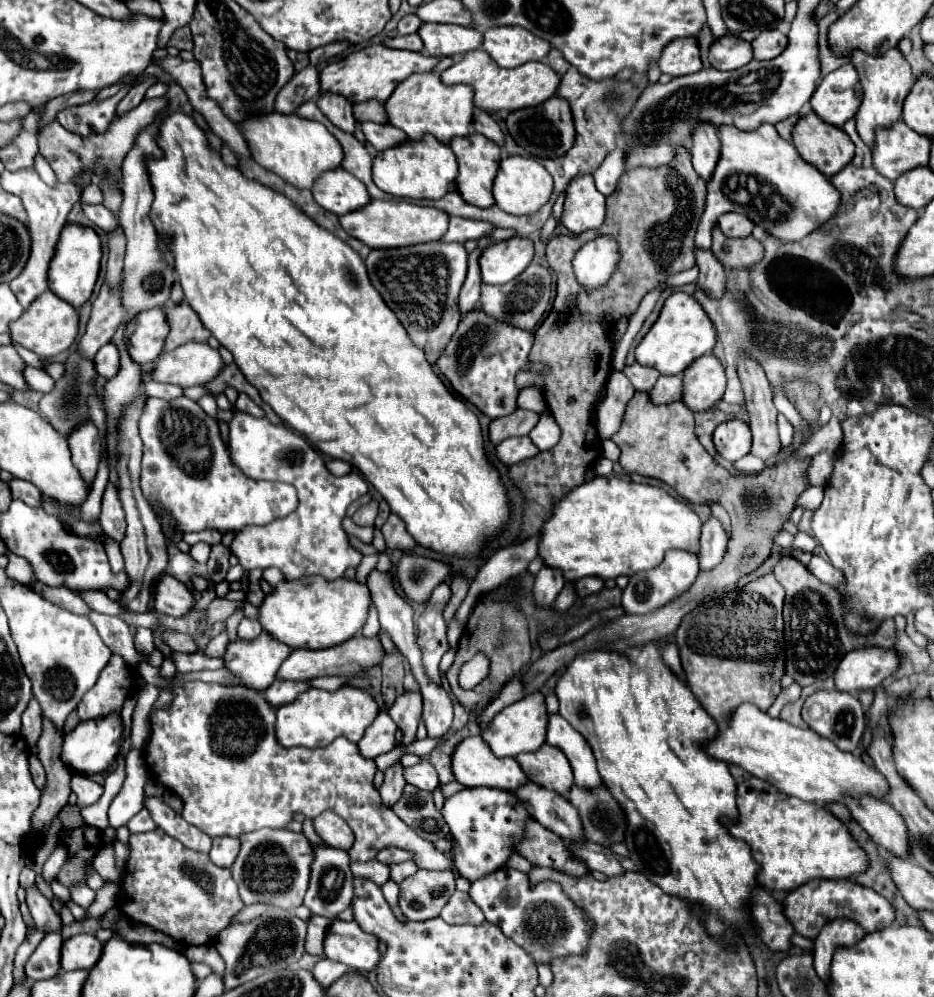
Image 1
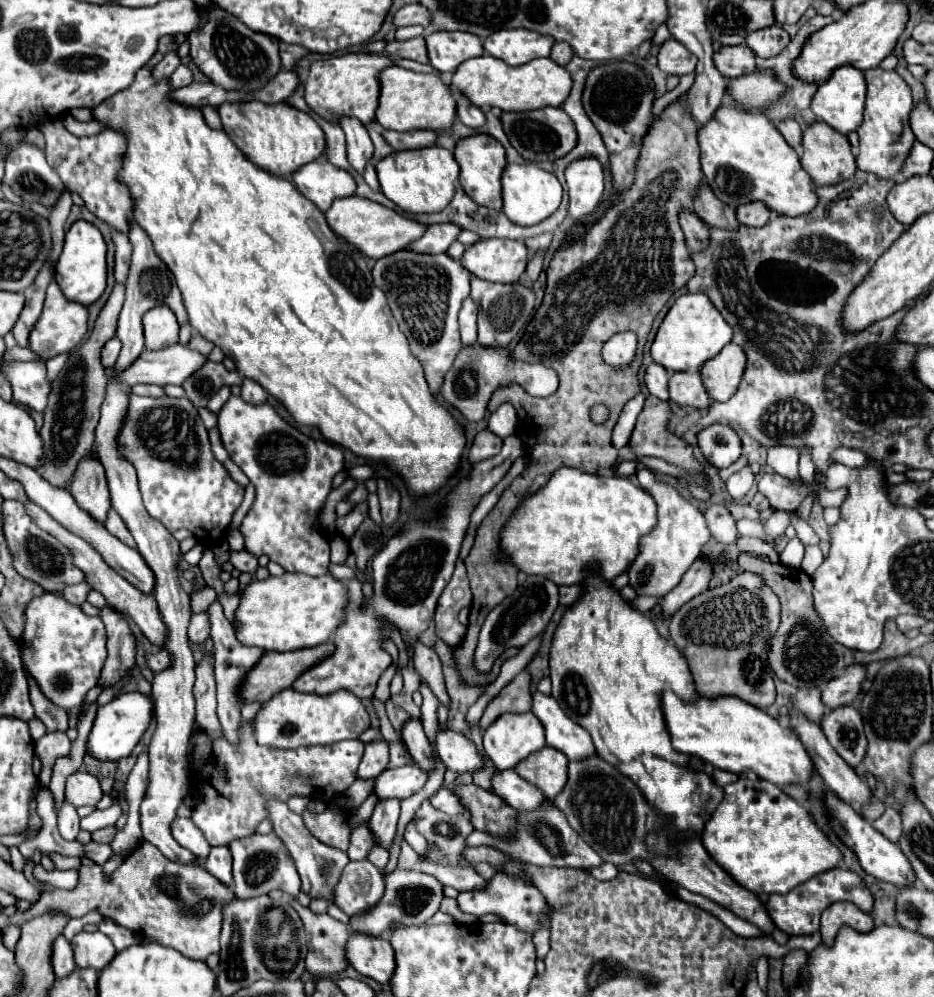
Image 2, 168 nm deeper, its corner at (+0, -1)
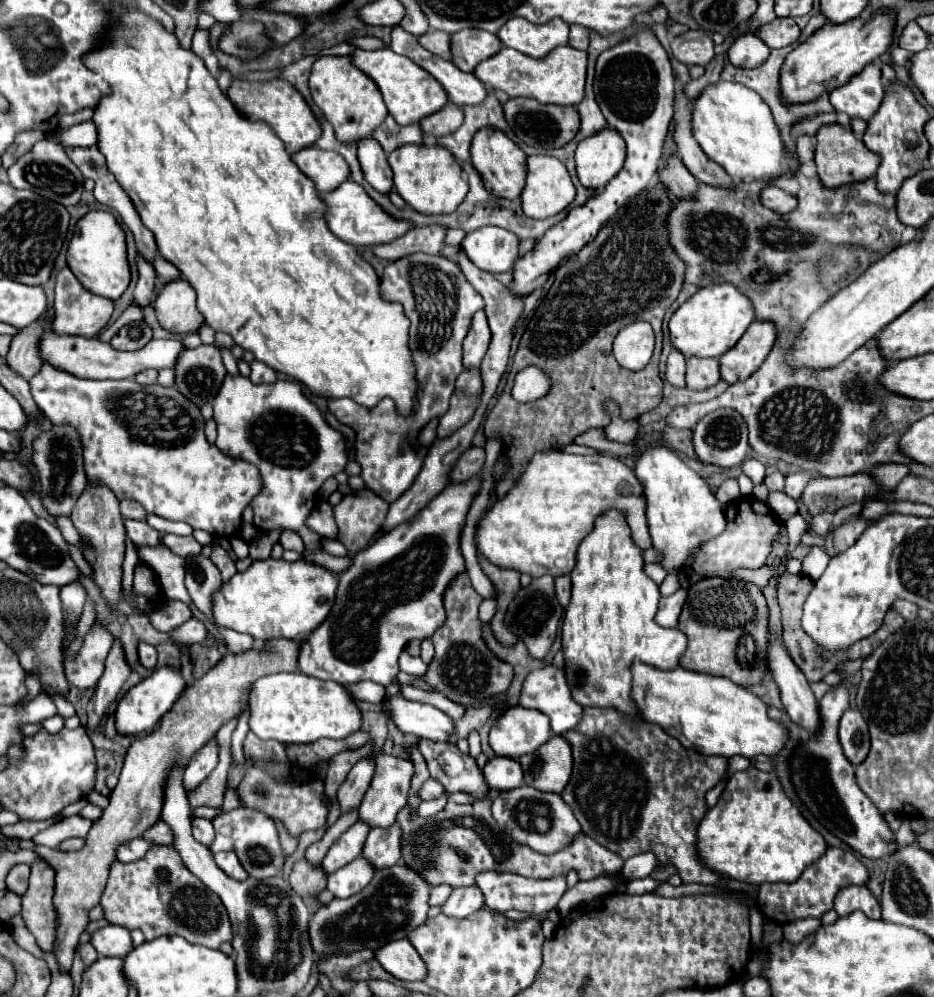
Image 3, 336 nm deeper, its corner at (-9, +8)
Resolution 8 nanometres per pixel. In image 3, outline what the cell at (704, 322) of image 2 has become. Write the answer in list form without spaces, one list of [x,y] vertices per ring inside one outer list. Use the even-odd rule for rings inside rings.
[[[729,283],[701,287],[689,297],[669,321],[669,339],[677,351],[685,357],[721,357],[729,351],[753,321],[753,309],[737,289]]]

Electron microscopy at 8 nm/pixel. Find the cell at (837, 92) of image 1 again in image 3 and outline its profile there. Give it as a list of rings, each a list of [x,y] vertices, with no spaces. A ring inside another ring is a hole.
[[[869,63],[863,71],[853,75],[845,85],[829,93],[829,101],[835,111],[847,113],[851,119],[869,121],[883,101],[881,65]]]

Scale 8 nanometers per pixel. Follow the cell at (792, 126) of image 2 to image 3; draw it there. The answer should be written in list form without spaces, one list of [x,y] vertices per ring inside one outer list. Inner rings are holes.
[[[799,135],[797,137],[797,155],[799,155],[801,163],[813,159],[813,141],[811,141],[809,135]]]

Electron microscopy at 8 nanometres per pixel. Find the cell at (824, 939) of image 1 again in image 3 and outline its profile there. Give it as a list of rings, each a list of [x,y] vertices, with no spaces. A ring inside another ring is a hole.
[[[845,887],[835,897],[835,907],[839,917],[845,917],[853,911],[863,911],[869,919],[881,919],[881,905],[873,897],[873,893],[867,887]]]

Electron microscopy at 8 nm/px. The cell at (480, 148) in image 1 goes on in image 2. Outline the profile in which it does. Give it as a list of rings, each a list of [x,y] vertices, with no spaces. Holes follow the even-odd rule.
[[[474,134],[468,138],[462,138],[454,148],[454,158],[460,166],[460,184],[466,190],[466,194],[480,206],[502,210],[500,202],[500,174],[506,166],[506,150],[504,146],[488,136],[488,134]]]

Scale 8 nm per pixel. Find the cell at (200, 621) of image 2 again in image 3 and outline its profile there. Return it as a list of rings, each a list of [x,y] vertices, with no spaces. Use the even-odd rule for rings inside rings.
[[[191,617],[181,627],[177,627],[175,631],[171,631],[171,639],[173,641],[185,641],[189,645],[203,641],[205,637],[207,637],[207,629],[205,629],[203,621],[199,621],[197,617]]]

